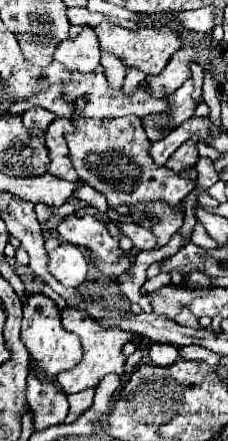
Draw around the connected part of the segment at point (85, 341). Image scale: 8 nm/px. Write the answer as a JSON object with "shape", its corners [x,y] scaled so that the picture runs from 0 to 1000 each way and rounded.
{"shape":[[[289,698],[272,707],[272,744],[333,757],[360,776],[360,816],[342,821],[342,830],[325,830],[316,839],[289,839],[272,848],[246,853],[254,871],[272,875],[272,884],[289,893],[325,893],[325,889],[360,889],[377,880],[421,880],[430,866],[465,853],[465,848],[518,848],[535,853],[544,848],[544,825],[553,825],[553,807],[535,803],[535,785],[561,780],[596,753],[570,753],[570,748],[535,748],[518,739],[491,739],[491,744],[465,744],[465,739],[439,739],[386,707],[368,703],[316,703],[316,698]]]}

